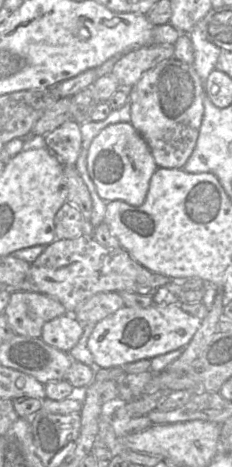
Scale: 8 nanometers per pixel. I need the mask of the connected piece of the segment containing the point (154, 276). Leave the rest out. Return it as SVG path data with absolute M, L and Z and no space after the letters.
M81 235L74 239L56 239L47 245L45 251L31 264L30 271L21 284L21 290L53 297L65 307L66 313L72 313L80 303L97 293L126 291L152 296L159 287L171 280L142 266L124 248L107 249L93 237Z

